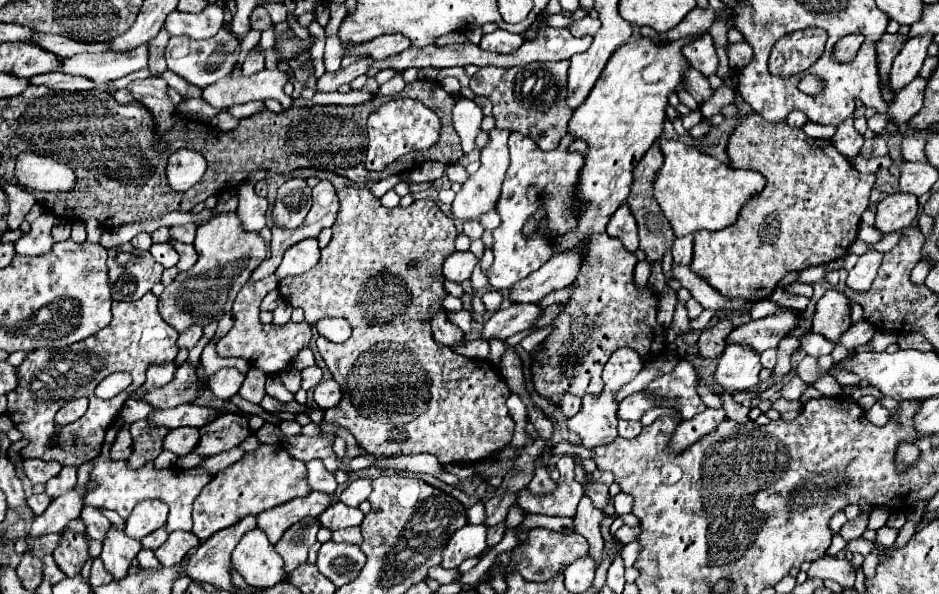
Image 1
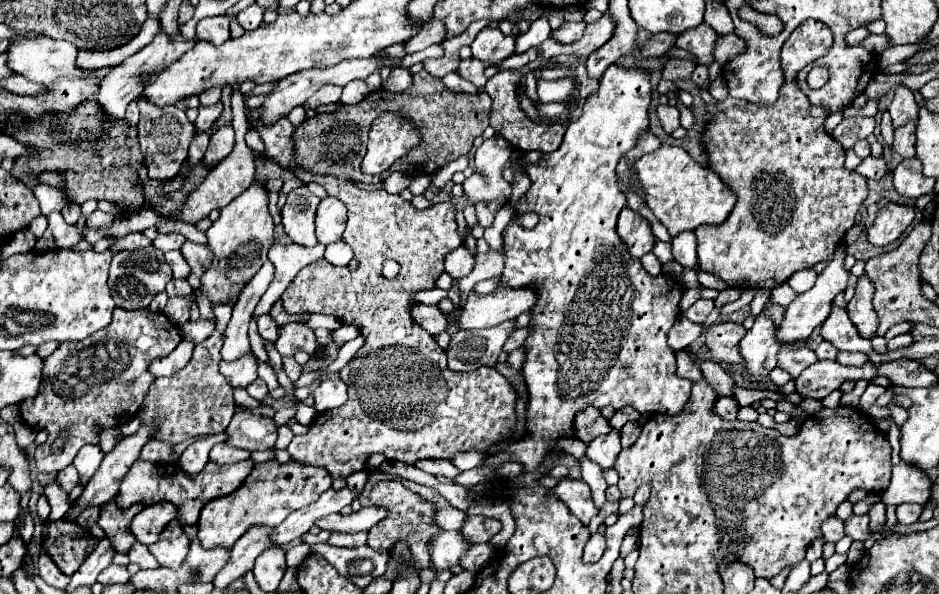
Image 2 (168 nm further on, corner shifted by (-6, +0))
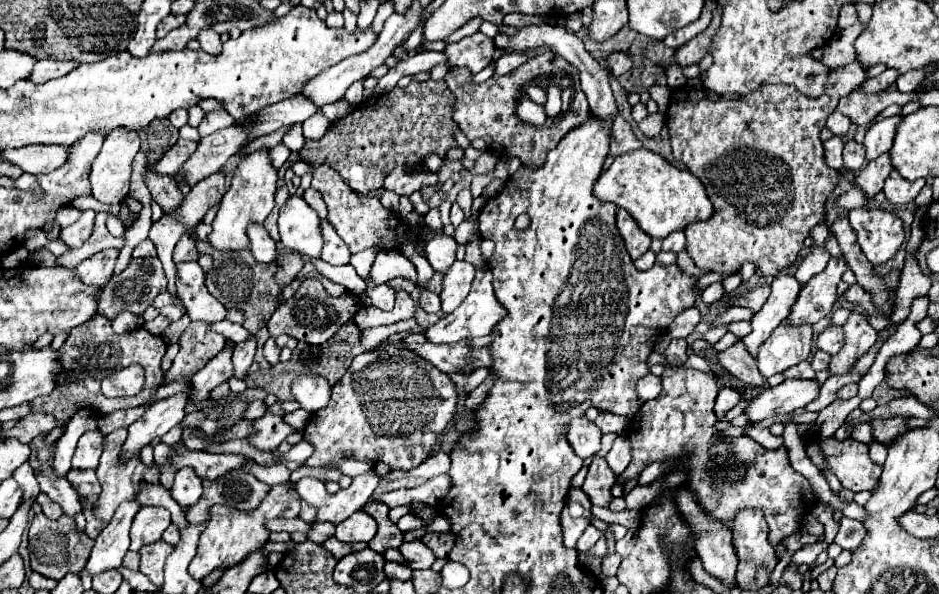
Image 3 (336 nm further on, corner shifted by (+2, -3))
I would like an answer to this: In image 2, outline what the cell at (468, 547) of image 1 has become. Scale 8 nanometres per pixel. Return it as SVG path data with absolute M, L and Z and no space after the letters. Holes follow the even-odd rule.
M443 531L431 539L431 561L437 569L451 569L471 547L473 543L461 531Z

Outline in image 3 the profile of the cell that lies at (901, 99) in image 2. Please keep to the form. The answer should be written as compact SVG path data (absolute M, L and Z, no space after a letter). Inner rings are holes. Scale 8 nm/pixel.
M891 116L885 120L879 120L877 124L873 124L863 140L863 146L867 150L865 160L871 162L875 158L879 158L879 154L885 154L887 150L891 150L891 142L895 138L895 128L899 124L901 116Z

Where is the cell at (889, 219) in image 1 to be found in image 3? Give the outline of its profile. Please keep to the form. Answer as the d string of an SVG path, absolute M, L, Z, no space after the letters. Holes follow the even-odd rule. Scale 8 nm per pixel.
M857 208L849 212L851 228L857 232L859 246L871 264L885 264L891 260L905 240L903 224L895 214L871 208Z

